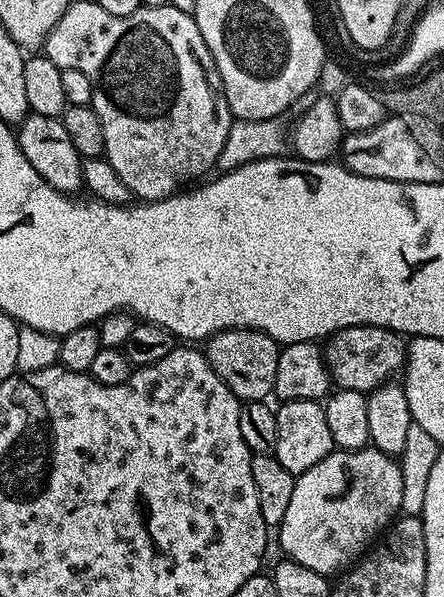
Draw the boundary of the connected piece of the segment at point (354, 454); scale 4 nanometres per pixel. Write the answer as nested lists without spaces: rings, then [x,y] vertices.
[[[372,447],[343,449],[329,453],[319,463],[315,463],[315,467],[300,474],[295,480],[295,491],[291,491],[287,515],[283,515],[275,533],[276,540],[277,537],[281,540],[281,549],[285,552],[282,554],[303,567],[311,567],[311,571],[316,573],[334,575],[333,573],[340,574],[348,570],[392,526],[395,518],[402,512],[405,477],[397,464],[398,458],[389,457]]]

